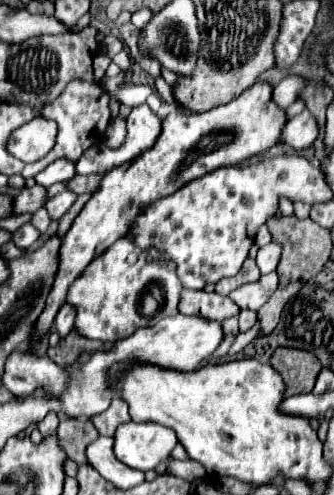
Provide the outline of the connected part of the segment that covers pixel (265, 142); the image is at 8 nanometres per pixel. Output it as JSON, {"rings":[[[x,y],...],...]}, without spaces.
{"rings":[[[256,82],[232,102],[202,114],[168,114],[162,120],[162,132],[154,146],[134,160],[106,172],[100,190],[84,204],[82,212],[74,218],[72,228],[62,238],[56,280],[38,318],[38,330],[34,330],[30,336],[30,344],[40,342],[50,332],[58,310],[66,302],[70,282],[74,282],[96,256],[104,254],[116,240],[130,234],[130,226],[140,214],[144,214],[144,210],[148,210],[150,204],[174,194],[186,182],[200,178],[220,166],[238,164],[268,150],[280,140],[280,130],[284,124],[286,112],[272,102],[272,86],[266,82]]]}

